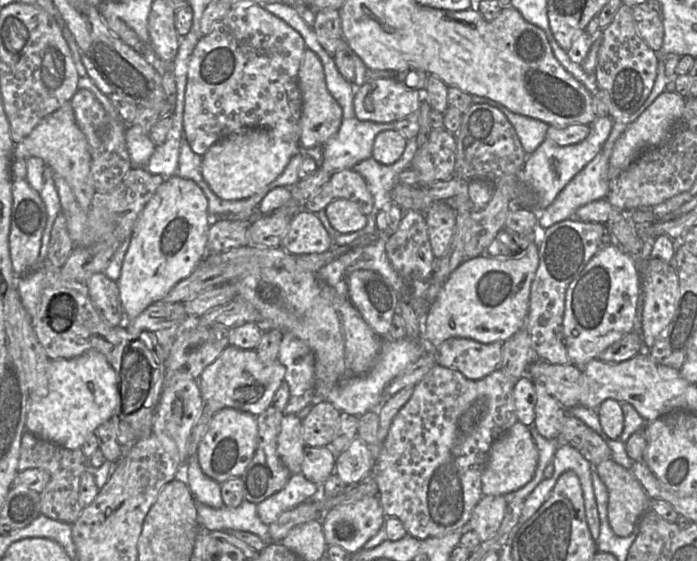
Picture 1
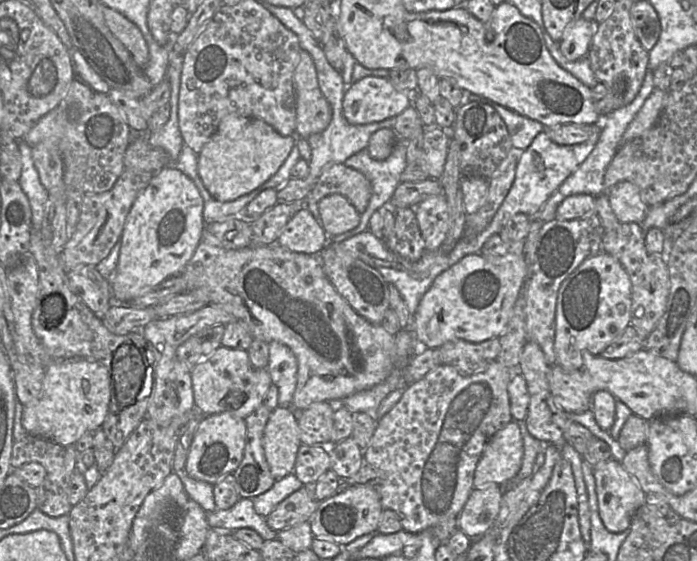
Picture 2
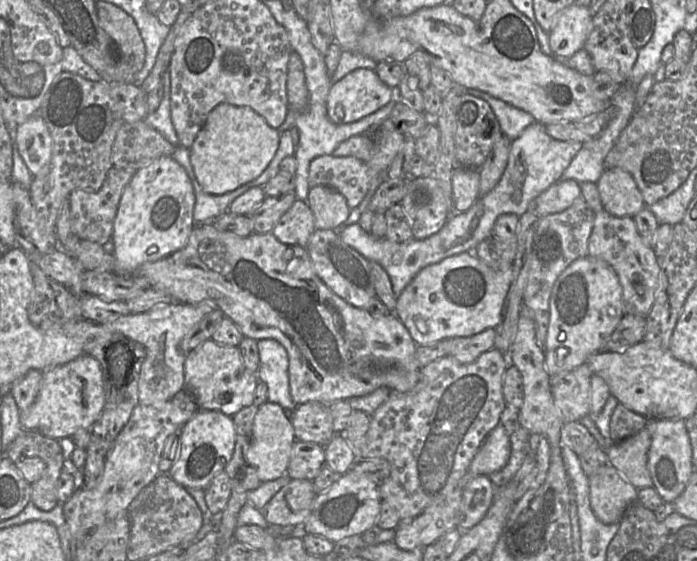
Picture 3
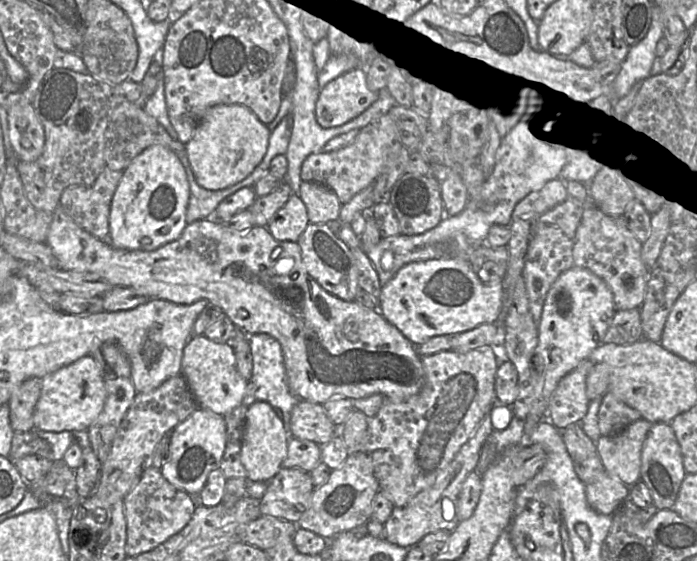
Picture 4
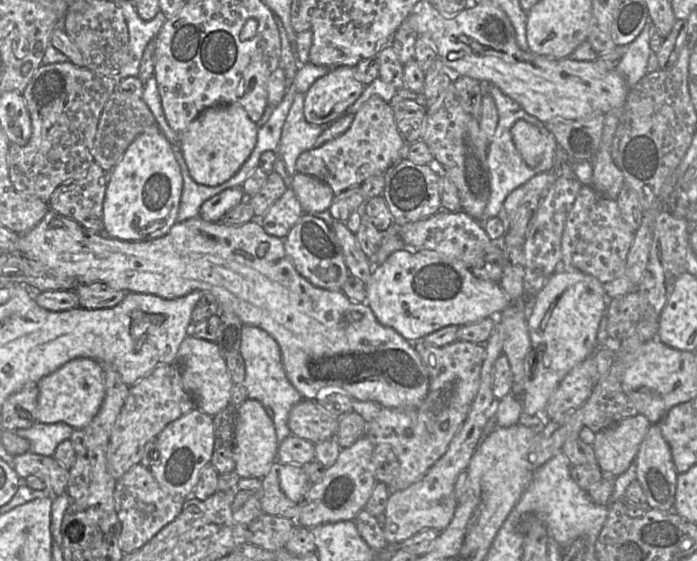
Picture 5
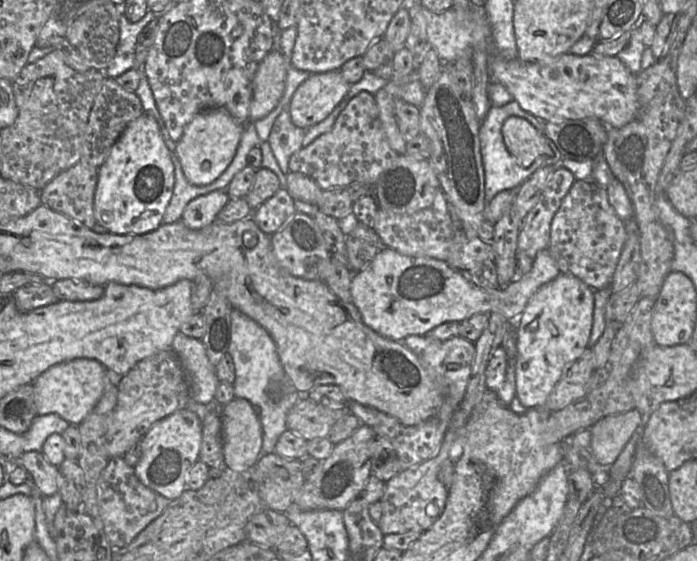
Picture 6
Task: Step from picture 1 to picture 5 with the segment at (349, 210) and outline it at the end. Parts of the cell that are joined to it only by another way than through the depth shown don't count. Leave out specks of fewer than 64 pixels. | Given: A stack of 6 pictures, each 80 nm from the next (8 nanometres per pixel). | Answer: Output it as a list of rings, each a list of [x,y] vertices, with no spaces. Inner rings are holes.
[[[299,172],[291,178],[290,187],[306,214],[314,215],[328,211],[335,196],[333,190],[326,183]]]

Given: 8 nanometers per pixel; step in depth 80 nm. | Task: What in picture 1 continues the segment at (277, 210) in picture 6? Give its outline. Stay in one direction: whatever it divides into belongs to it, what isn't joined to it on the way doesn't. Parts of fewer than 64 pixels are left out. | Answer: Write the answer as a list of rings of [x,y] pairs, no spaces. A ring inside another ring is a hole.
[[[305,210],[290,222],[281,247],[293,255],[324,253],[336,247],[316,214]]]

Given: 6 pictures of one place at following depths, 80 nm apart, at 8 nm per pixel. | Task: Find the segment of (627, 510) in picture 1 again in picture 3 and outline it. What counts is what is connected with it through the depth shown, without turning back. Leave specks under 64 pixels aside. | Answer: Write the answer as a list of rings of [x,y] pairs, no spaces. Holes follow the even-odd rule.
[[[606,463],[589,476],[590,505],[604,524],[619,523],[626,508],[637,501],[638,489]]]

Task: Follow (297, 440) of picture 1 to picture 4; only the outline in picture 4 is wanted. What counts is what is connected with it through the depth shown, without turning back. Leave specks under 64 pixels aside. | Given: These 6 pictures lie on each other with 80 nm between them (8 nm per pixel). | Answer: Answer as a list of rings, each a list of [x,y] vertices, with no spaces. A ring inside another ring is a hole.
[[[256,400],[248,407],[241,449],[241,461],[246,468],[248,481],[268,482],[279,472],[287,456],[291,436],[283,420],[269,403]]]

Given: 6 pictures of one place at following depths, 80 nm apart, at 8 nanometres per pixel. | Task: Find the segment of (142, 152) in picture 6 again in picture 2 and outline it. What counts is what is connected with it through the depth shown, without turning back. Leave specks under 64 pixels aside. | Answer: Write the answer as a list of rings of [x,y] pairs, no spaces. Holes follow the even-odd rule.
[[[175,166],[164,167],[153,174],[126,217],[117,267],[110,279],[115,299],[130,303],[184,269],[202,240],[206,226],[203,209],[204,201],[198,188]]]

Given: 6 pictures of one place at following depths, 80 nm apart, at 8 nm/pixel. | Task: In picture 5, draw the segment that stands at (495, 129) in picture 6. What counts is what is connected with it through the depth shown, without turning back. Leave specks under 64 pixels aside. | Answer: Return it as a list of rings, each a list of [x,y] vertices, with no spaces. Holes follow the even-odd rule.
[[[522,108],[507,116],[499,117],[498,125],[493,139],[488,143],[487,146],[487,164],[489,169],[490,194],[486,207],[484,209],[483,218],[480,222],[483,223],[484,220],[493,217],[501,217],[504,201],[512,191],[524,185],[534,176],[540,173],[551,171],[554,165],[555,152],[558,146],[559,144],[557,143],[553,134],[546,129],[545,123],[536,117],[529,115]],[[518,120],[525,120],[536,126],[545,140],[546,146],[542,159],[535,167],[530,167],[525,163],[513,142],[511,128]]]

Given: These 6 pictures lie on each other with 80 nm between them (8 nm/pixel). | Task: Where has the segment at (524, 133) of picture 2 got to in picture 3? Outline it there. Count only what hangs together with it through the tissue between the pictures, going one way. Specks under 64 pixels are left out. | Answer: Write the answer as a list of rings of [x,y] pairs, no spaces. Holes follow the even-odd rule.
[[[469,89],[467,94],[483,99],[489,103],[497,117],[502,133],[511,141],[519,137],[525,128],[536,122],[531,114],[494,98],[483,91]]]

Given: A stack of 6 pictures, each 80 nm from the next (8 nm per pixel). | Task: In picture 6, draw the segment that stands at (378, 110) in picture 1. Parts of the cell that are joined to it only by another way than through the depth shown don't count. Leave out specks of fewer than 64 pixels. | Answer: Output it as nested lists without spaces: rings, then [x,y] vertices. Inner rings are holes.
[[[340,70],[311,74],[297,87],[289,102],[292,122],[307,129],[323,121],[346,97],[350,85]]]

